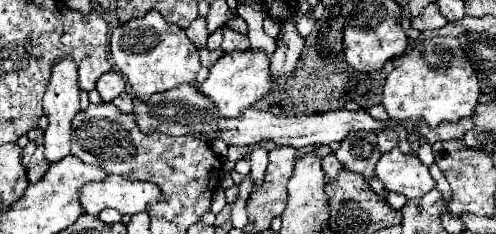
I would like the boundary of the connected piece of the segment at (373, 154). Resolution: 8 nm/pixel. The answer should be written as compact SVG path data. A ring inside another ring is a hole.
M353 131L341 141L341 147L335 151L341 165L349 171L361 173L365 181L373 187L375 193L381 197L387 197L387 191L375 177L375 163L381 157L381 151L377 147L375 133L371 131Z

